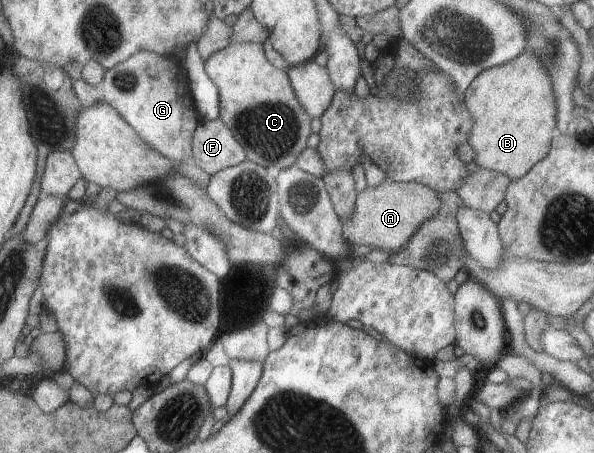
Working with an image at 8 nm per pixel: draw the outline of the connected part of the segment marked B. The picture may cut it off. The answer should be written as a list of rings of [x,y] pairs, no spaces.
[[[523,51],[507,63],[483,70],[467,87],[464,101],[473,117],[468,144],[477,153],[474,161],[479,167],[503,173],[511,180],[519,179],[551,151],[551,141],[557,134],[557,101],[551,73],[547,73],[535,51]]]

